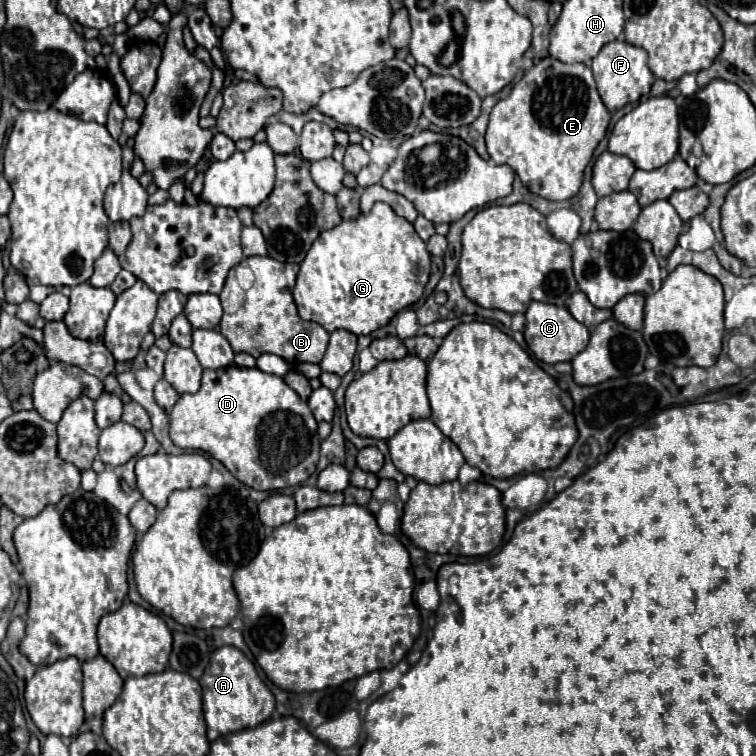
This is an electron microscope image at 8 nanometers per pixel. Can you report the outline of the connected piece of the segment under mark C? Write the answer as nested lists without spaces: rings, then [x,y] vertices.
[[[533,301],[529,305],[529,309],[525,311],[525,319],[527,319],[525,331],[523,331],[525,341],[531,349],[531,353],[547,365],[555,365],[555,363],[561,363],[561,361],[571,361],[589,343],[587,327],[581,325],[579,321],[575,321],[565,307]]]

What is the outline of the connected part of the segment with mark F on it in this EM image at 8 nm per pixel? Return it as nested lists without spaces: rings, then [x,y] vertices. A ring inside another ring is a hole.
[[[615,39],[607,43],[599,55],[593,59],[593,75],[597,81],[599,95],[609,111],[617,111],[629,103],[637,103],[643,95],[649,93],[655,77],[647,67],[647,51],[635,45],[629,45],[625,39]]]

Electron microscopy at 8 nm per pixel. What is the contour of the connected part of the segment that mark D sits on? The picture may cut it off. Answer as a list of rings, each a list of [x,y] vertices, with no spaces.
[[[231,365],[215,371],[205,369],[201,389],[193,395],[181,395],[169,419],[169,435],[177,447],[189,451],[203,451],[219,459],[235,479],[257,491],[281,491],[285,487],[301,485],[317,469],[319,437],[317,421],[309,405],[301,401],[301,397],[291,387],[287,387],[281,377],[263,373],[257,367],[245,369]]]

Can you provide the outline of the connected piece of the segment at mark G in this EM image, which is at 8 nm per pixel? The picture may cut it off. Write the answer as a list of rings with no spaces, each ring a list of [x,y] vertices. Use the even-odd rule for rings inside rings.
[[[375,203],[369,215],[361,213],[357,219],[341,221],[337,227],[323,231],[317,237],[301,263],[293,299],[301,319],[315,321],[329,333],[345,329],[355,335],[369,335],[375,329],[385,327],[401,309],[419,301],[429,281],[429,267],[431,255],[421,237],[415,233],[413,225],[395,215],[387,203]]]

